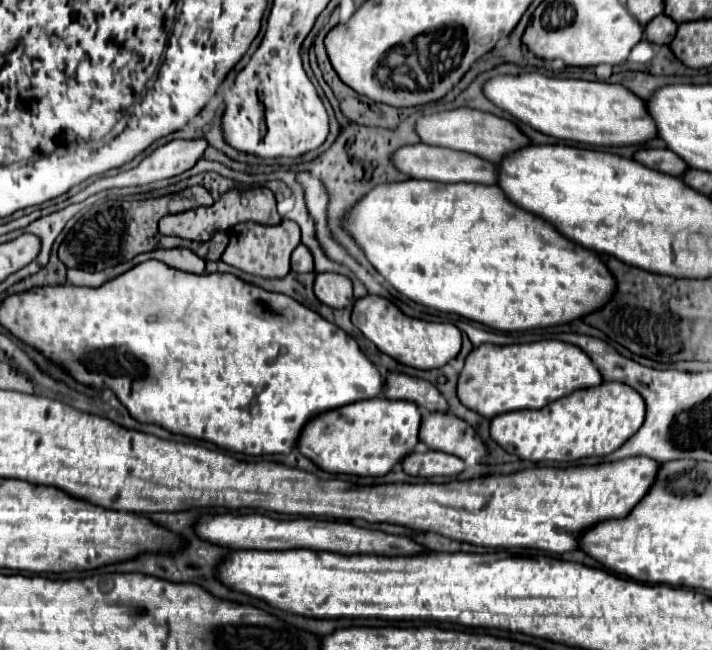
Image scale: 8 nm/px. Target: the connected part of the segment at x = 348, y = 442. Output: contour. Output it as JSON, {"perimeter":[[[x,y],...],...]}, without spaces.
{"perimeter":[[[378,396],[370,402],[354,402],[312,418],[300,434],[298,450],[324,472],[380,478],[414,452],[420,442],[420,424],[422,414],[414,402]]]}

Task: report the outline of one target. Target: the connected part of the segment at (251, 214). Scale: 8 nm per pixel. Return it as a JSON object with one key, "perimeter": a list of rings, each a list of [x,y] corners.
{"perimeter":[[[252,188],[252,190],[230,190],[222,194],[218,202],[214,202],[208,208],[196,208],[180,214],[170,214],[160,220],[160,234],[162,236],[178,236],[184,240],[194,240],[194,242],[208,242],[218,230],[228,230],[240,222],[256,222],[264,226],[276,226],[276,222],[282,222],[282,218],[276,212],[276,200],[268,188]]]}

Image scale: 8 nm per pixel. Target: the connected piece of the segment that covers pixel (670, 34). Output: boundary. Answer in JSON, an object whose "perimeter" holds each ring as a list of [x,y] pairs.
{"perimeter":[[[660,14],[658,18],[654,18],[652,22],[648,22],[644,26],[644,38],[648,42],[654,42],[654,44],[670,44],[674,40],[674,34],[678,32],[678,24],[666,16],[666,14]]]}

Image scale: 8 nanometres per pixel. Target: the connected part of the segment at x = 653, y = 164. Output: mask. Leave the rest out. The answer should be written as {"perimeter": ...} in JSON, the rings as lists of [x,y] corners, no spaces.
{"perimeter":[[[644,148],[644,150],[638,150],[634,152],[634,160],[648,166],[648,168],[654,168],[658,172],[664,172],[664,174],[670,174],[670,176],[680,176],[684,174],[684,170],[688,168],[684,162],[678,160],[678,156],[674,156],[670,150],[656,150],[656,148]]]}

